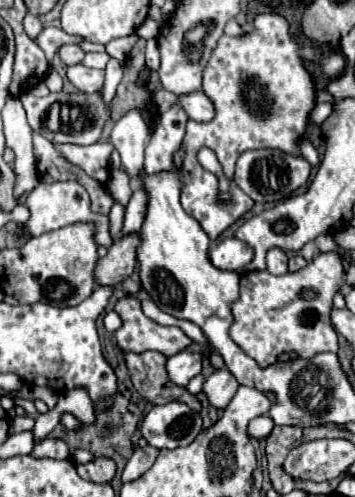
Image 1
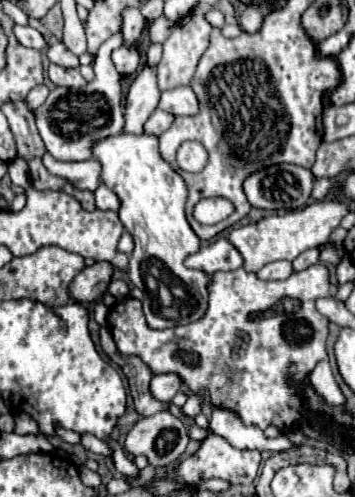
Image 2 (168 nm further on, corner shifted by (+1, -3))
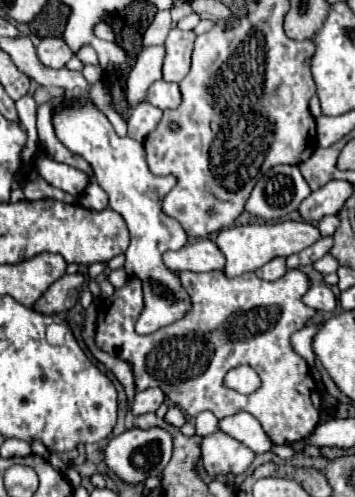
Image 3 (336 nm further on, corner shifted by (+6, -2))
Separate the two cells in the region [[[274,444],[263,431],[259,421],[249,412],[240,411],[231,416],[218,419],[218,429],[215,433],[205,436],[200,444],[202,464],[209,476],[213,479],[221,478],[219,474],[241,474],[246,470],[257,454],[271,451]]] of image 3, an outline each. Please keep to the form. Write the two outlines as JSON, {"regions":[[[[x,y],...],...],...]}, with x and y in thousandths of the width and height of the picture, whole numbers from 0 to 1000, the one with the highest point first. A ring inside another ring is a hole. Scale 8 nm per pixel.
{"regions":[[[[676,827],[651,837],[614,843],[614,863],[682,889],[718,915],[763,907],[772,893],[741,867],[730,847],[701,829]]],[[[623,863],[577,877],[563,893],[569,934],[589,958],[600,964],[623,962],[617,954],[679,954],[715,928],[718,913],[704,901],[670,889],[662,881],[634,873]]]]}

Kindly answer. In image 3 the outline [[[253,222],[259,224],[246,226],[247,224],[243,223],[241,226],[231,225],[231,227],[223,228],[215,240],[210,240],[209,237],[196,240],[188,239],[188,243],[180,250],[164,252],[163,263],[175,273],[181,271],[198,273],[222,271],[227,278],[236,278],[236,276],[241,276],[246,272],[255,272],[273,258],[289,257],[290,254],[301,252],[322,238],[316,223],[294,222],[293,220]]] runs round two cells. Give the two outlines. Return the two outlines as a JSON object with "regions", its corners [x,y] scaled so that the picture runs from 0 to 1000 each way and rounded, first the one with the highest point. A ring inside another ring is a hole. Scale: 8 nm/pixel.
{"regions":[[[[825,443],[806,447],[713,447],[730,451],[693,455],[696,451],[685,449],[679,455],[651,453],[651,457],[628,459],[603,483],[611,499],[634,515],[634,537],[625,547],[639,559],[665,559],[665,555],[679,555],[693,547],[718,547],[769,519],[814,517],[817,511],[848,507],[848,503],[907,479],[890,449],[828,447]]],[[[589,477],[532,483],[507,503],[462,507],[459,529],[493,549],[538,545],[583,549],[628,545],[634,515]]]]}

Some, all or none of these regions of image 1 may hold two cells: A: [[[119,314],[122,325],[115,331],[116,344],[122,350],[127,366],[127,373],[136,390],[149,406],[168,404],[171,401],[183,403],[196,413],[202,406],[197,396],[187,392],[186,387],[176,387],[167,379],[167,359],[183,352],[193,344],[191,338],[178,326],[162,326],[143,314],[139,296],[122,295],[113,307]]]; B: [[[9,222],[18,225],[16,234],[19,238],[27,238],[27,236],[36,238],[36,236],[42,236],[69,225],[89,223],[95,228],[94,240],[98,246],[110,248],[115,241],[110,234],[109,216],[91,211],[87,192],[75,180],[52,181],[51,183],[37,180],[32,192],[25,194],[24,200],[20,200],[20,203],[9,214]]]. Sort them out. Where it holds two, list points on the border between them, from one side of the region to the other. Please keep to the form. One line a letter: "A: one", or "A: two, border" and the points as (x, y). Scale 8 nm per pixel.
A: two, border (122, 351), (140, 352), (154, 350), (160, 351), (167, 358)
B: two, border (24, 199), (28, 215), (27, 219), (18, 225)

